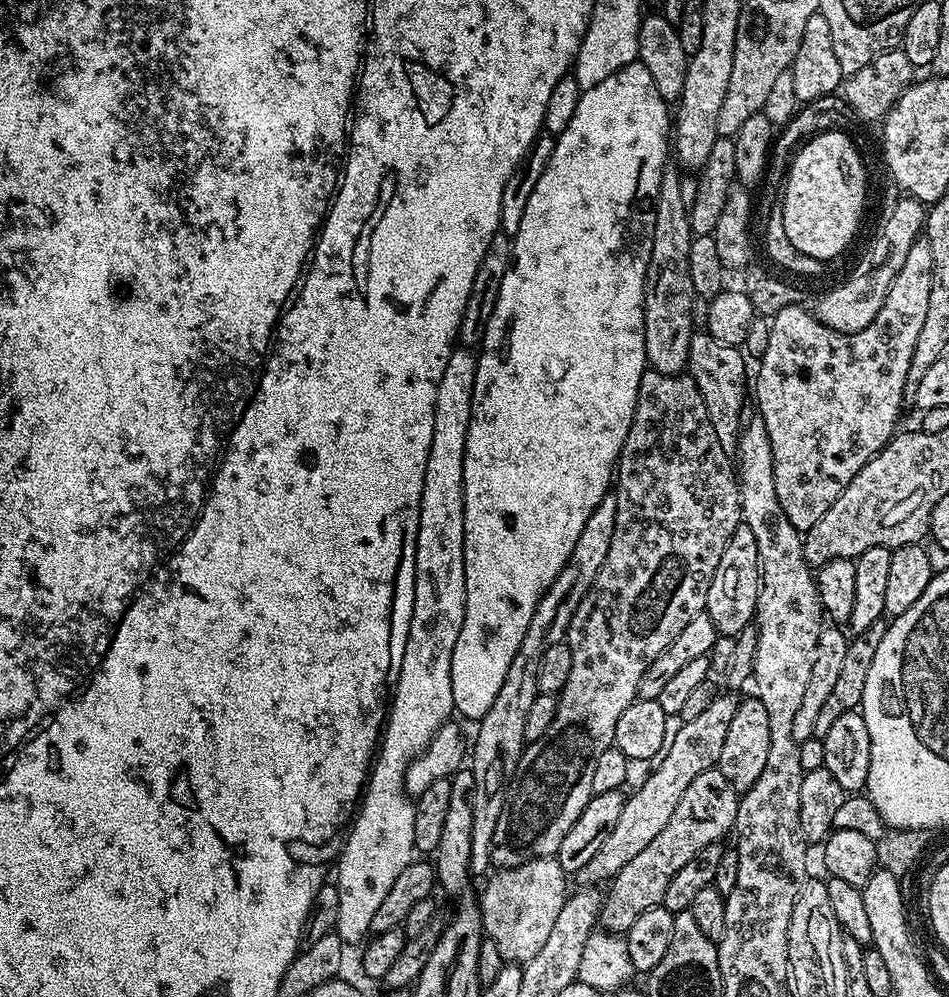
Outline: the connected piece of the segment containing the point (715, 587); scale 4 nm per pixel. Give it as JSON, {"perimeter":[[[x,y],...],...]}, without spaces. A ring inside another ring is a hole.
{"perimeter":[[[740,523],[734,530],[730,542],[726,542],[726,550],[722,550],[722,558],[718,562],[718,570],[714,570],[714,578],[710,582],[706,611],[716,626],[721,637],[735,638],[741,630],[753,623],[756,615],[756,603],[760,597],[760,559],[758,558],[758,541],[750,530],[750,526]]]}

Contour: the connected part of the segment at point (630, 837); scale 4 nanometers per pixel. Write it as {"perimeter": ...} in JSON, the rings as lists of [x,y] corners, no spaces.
{"perimeter":[[[718,694],[714,702],[710,702],[710,706],[702,710],[702,714],[698,714],[698,718],[690,718],[681,723],[678,734],[674,734],[674,742],[659,757],[655,765],[657,768],[641,782],[640,789],[633,796],[629,795],[625,799],[622,815],[614,830],[610,830],[606,842],[602,842],[594,858],[590,858],[590,862],[586,862],[582,870],[575,872],[574,880],[575,883],[577,880],[577,885],[607,885],[616,877],[618,870],[626,866],[626,862],[631,862],[644,847],[654,842],[654,838],[658,838],[660,831],[666,827],[666,822],[670,822],[678,802],[682,802],[686,786],[690,786],[690,782],[694,782],[698,774],[719,765],[722,745],[726,743],[726,730],[730,730],[737,703],[737,697]]]}

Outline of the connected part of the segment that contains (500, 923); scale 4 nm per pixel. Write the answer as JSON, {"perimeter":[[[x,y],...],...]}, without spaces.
{"perimeter":[[[538,856],[517,868],[493,871],[483,881],[484,893],[478,896],[480,922],[486,936],[497,943],[504,962],[523,966],[546,946],[546,937],[570,895],[568,880],[556,859]]]}

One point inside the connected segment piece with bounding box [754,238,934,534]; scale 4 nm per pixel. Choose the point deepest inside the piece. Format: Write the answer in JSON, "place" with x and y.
{"place":[830,401]}

